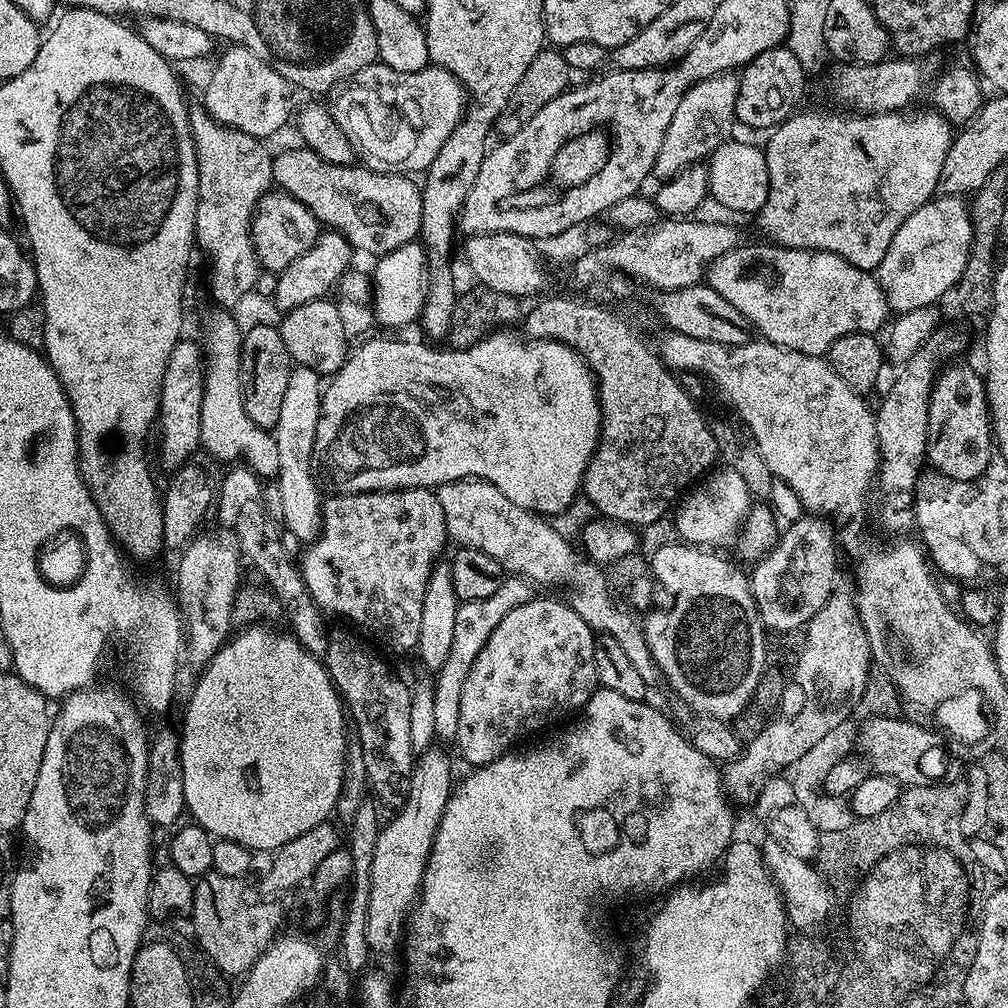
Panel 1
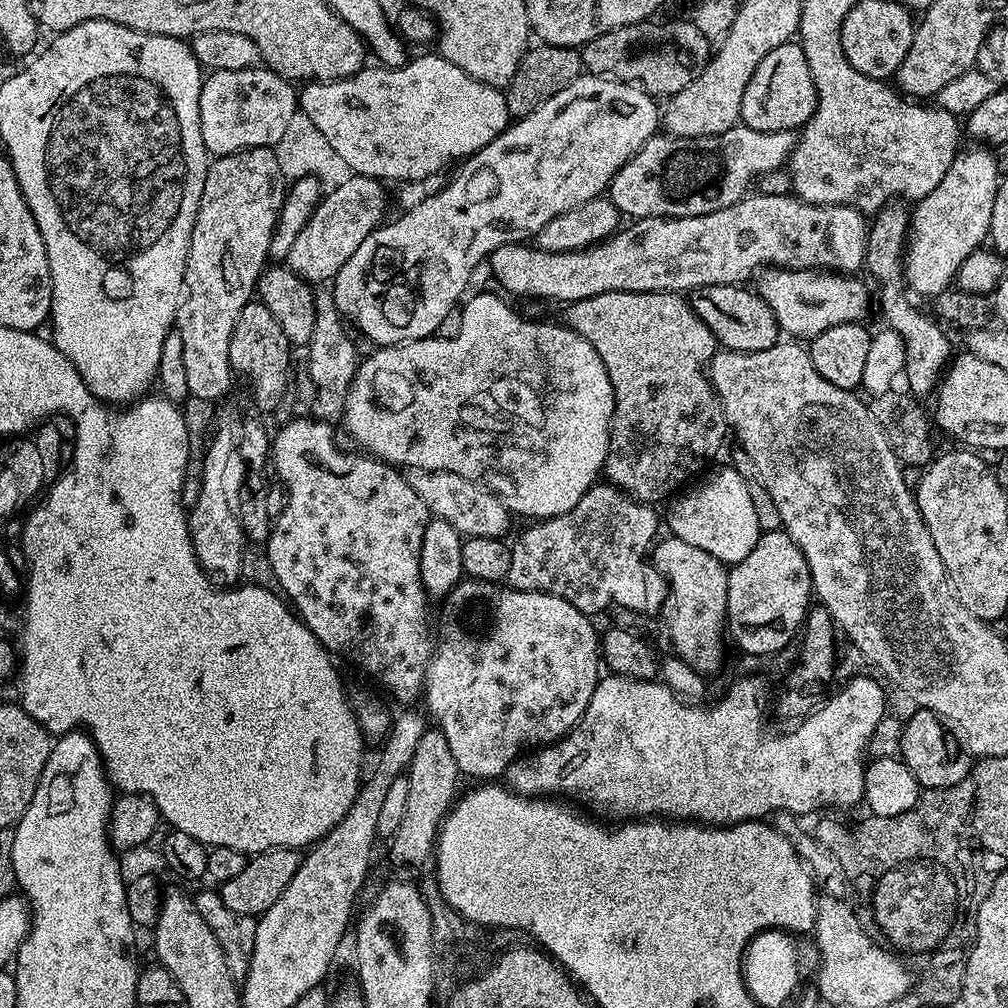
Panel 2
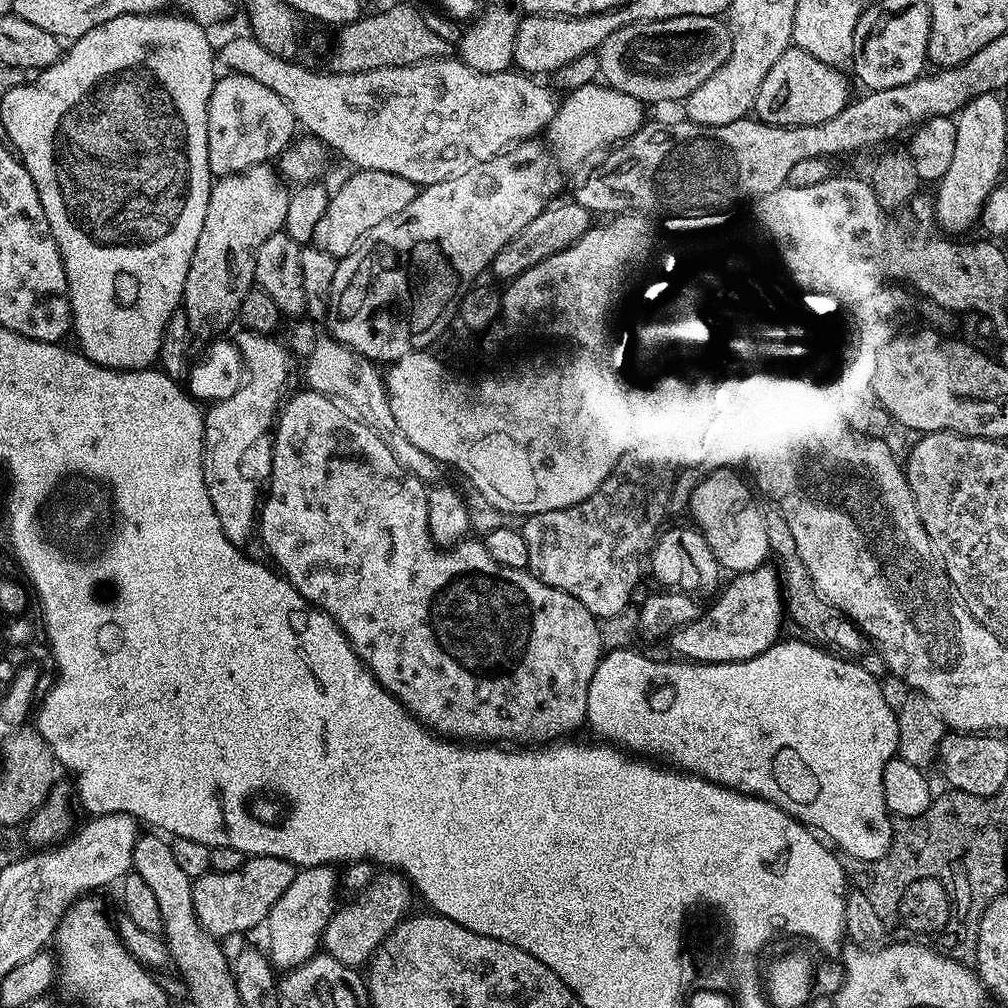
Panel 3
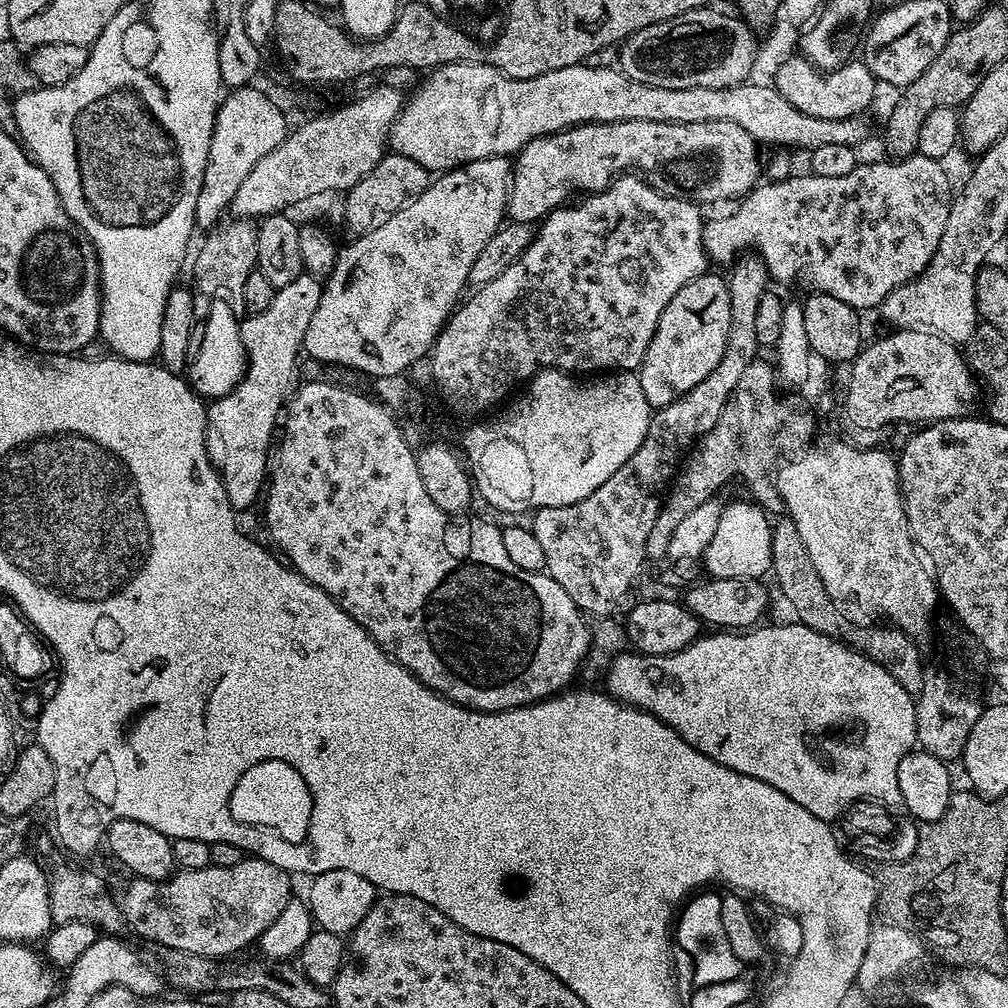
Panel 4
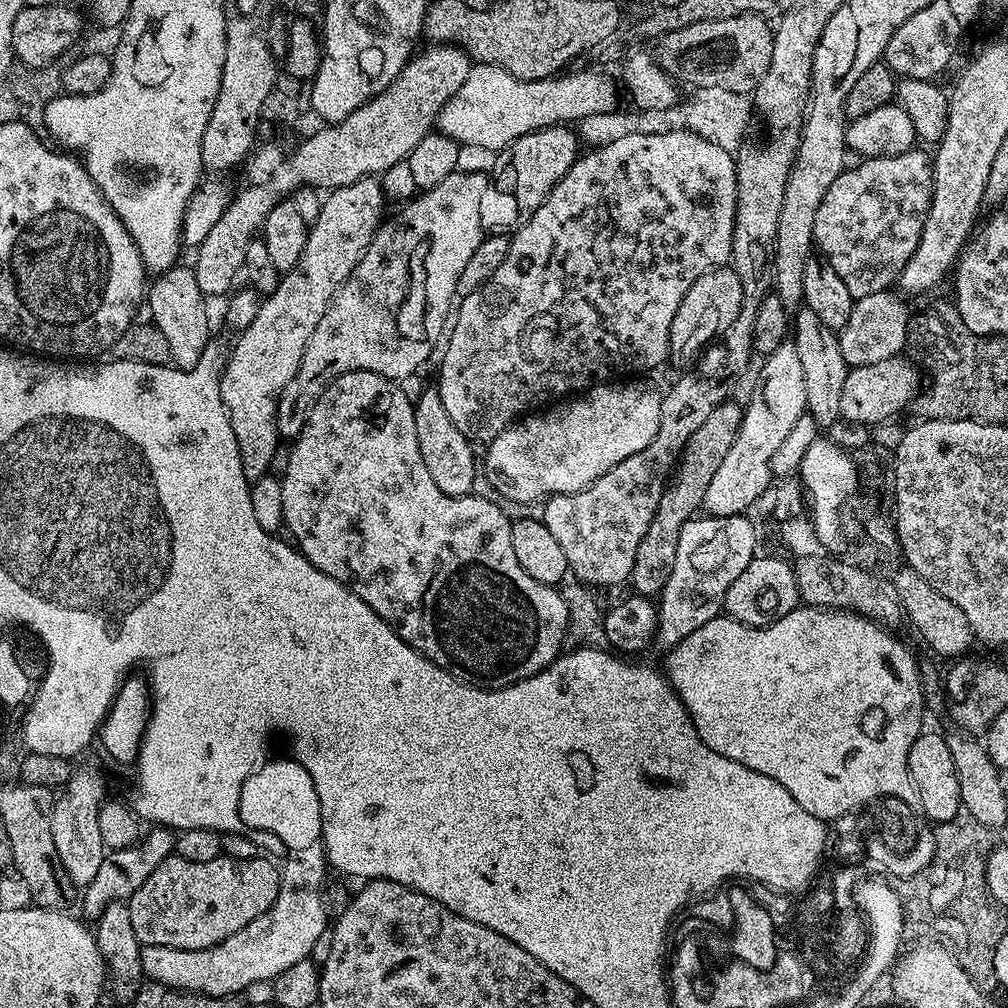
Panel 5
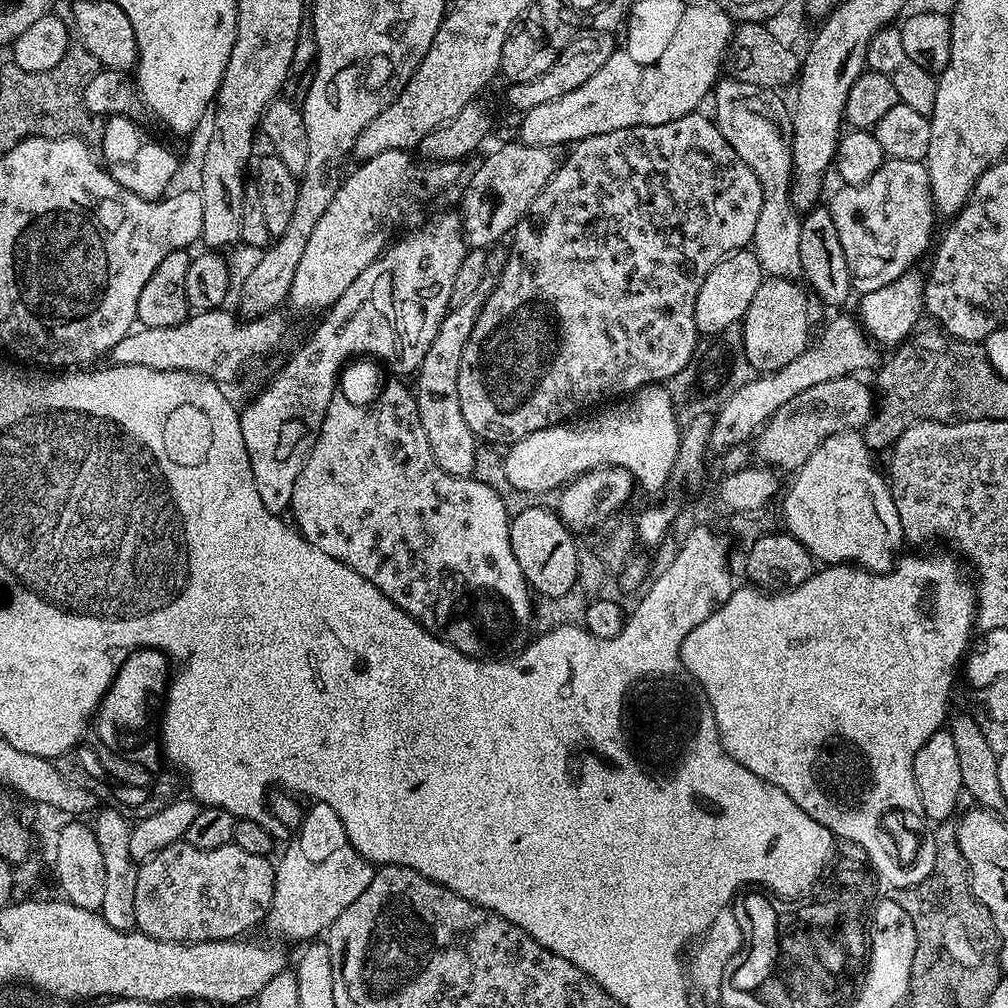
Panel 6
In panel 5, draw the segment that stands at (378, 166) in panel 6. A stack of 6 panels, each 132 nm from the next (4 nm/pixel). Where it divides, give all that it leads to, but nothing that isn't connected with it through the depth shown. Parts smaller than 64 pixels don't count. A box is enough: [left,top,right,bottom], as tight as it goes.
[220,176,386,482]

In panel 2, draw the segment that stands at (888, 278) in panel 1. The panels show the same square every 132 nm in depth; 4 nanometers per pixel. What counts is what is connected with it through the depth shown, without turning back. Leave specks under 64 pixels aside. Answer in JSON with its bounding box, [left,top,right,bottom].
[904,147,1002,298]

